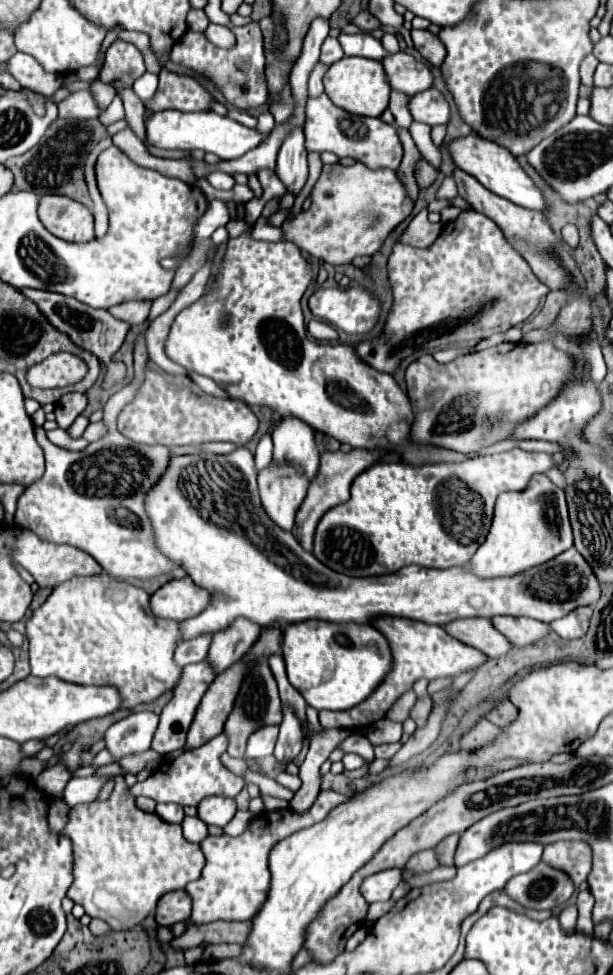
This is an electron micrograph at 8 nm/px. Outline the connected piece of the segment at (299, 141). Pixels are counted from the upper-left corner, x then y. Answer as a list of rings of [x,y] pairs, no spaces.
[[[293,130],[283,142],[277,156],[277,176],[285,184],[287,192],[299,194],[307,182],[307,150],[303,146],[303,130]]]

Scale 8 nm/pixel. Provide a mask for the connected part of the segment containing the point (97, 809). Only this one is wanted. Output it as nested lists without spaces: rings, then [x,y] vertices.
[[[117,776],[111,796],[103,802],[73,806],[69,812],[69,822],[63,830],[63,834],[69,836],[73,842],[75,856],[75,882],[67,890],[67,896],[75,904],[81,904],[91,918],[105,920],[111,930],[129,930],[141,924],[141,920],[145,920],[155,910],[161,894],[185,888],[187,882],[195,880],[201,874],[201,868],[205,864],[199,844],[185,842],[179,824],[163,822],[157,814],[147,814],[139,810],[135,806],[135,798],[127,792],[129,788],[125,784],[125,778]]]

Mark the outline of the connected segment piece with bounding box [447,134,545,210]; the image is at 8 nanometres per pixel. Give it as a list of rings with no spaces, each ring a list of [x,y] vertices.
[[[469,134],[469,136],[461,136],[455,138],[447,144],[447,152],[455,164],[455,168],[465,170],[467,174],[471,174],[473,178],[477,178],[487,190],[523,206],[523,208],[533,208],[533,210],[543,210],[545,200],[539,188],[533,186],[533,180],[521,170],[519,162],[515,160],[513,154],[509,154],[507,148],[481,138],[479,134]]]

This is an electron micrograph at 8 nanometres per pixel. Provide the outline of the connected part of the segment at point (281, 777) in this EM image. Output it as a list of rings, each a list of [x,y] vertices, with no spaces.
[[[281,772],[281,774],[277,774],[275,780],[277,780],[281,786],[285,786],[285,788],[289,788],[289,790],[293,790],[293,792],[297,792],[299,786],[301,786],[299,776],[293,776],[293,774],[289,774],[289,772]]]

